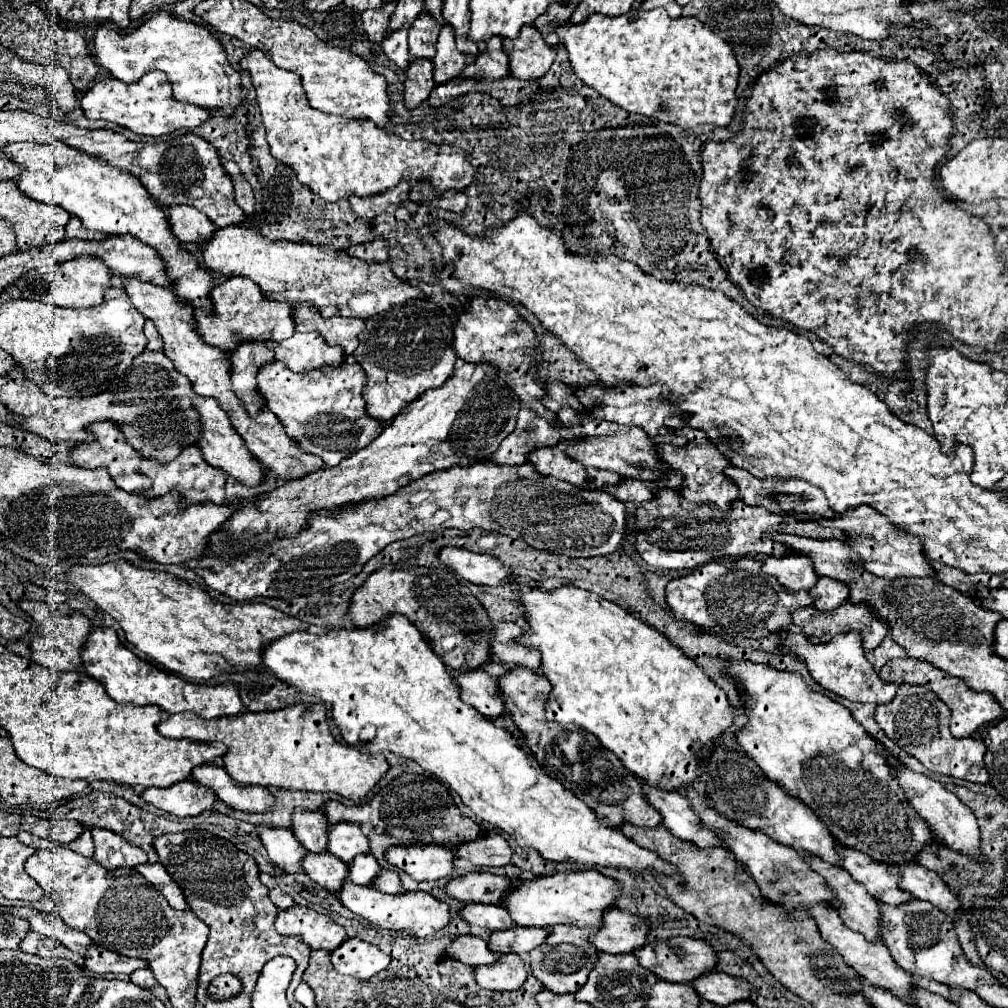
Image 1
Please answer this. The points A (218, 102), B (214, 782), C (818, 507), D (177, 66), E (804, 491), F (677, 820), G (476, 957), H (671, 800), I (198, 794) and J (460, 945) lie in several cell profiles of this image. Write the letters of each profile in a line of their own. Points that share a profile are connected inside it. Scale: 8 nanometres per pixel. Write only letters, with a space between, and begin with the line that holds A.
A D
B
C E
F H
G J
I

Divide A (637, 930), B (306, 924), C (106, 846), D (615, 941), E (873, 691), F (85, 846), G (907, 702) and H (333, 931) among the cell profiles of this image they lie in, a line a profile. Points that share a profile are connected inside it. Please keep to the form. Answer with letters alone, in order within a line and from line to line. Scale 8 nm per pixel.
A D
B H
C
E
F
G

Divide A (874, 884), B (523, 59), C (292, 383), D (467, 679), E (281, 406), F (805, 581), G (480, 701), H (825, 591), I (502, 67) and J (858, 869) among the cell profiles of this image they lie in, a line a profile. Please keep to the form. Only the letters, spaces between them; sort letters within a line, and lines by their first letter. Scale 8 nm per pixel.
A J
B
C E
D G
F
H
I

